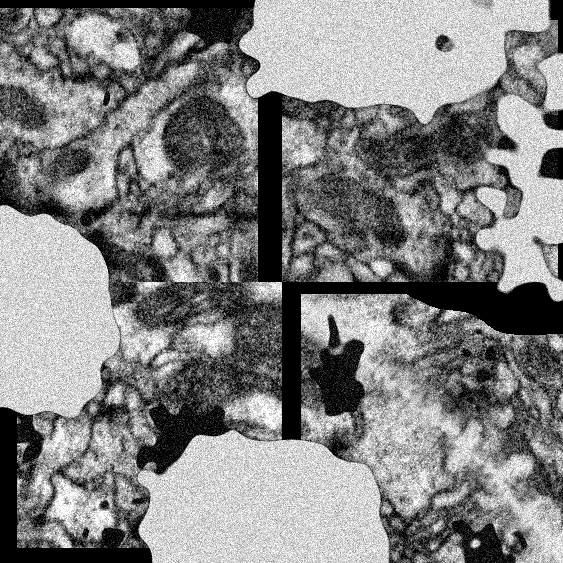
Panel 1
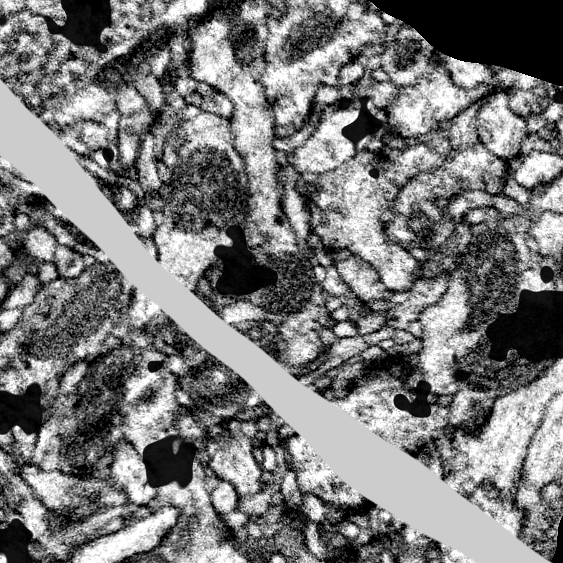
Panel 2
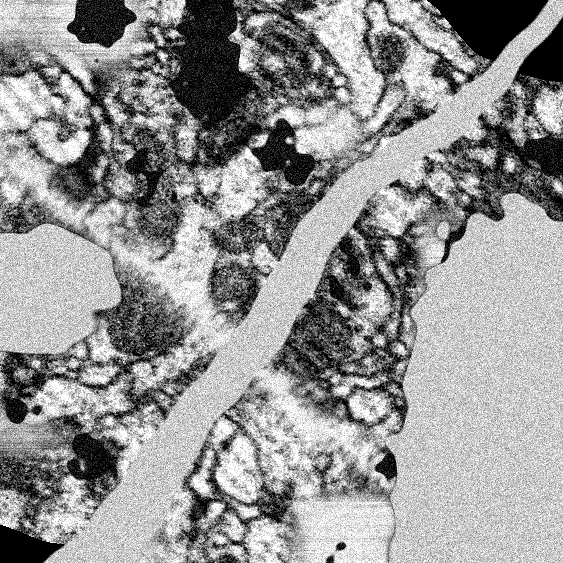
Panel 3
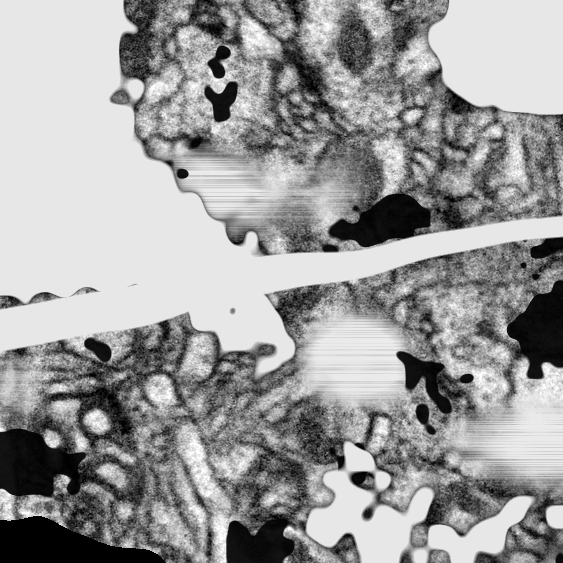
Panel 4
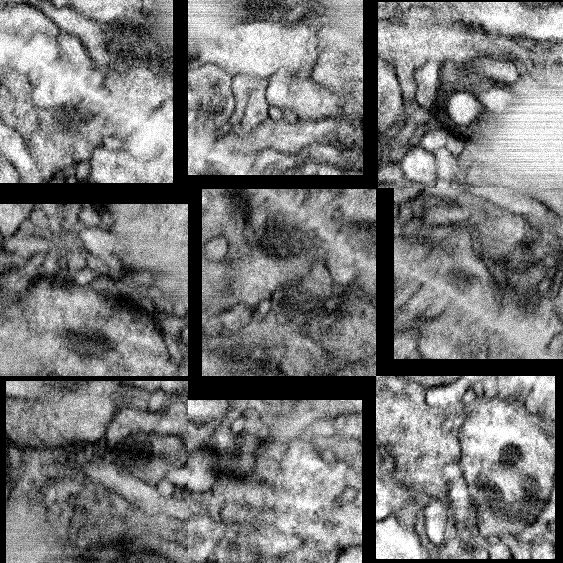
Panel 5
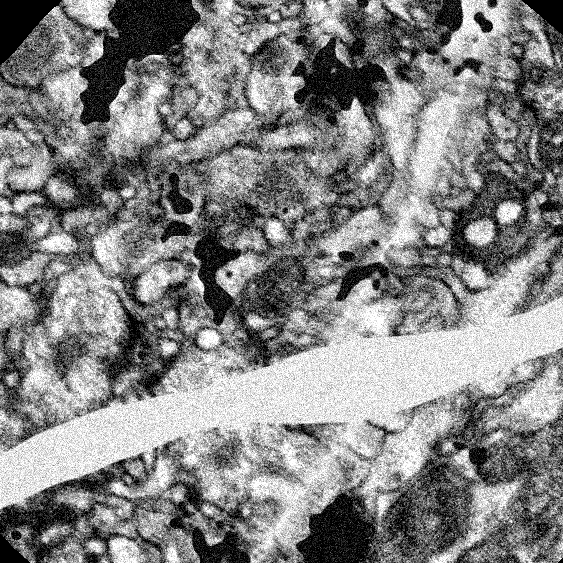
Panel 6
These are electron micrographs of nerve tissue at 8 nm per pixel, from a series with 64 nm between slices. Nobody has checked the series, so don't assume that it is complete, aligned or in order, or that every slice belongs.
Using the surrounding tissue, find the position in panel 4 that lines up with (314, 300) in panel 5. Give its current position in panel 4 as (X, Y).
(294, 240)

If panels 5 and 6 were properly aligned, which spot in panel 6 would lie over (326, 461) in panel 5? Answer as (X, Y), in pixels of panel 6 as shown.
(160, 105)

